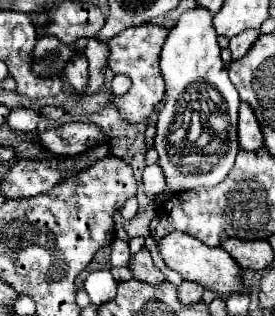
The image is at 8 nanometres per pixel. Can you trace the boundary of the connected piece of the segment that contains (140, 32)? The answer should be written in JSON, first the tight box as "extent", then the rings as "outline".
{"extent":[108,24,168,122],"outline":[[[144,24],[144,26],[128,28],[120,36],[114,36],[108,42],[108,50],[110,50],[108,68],[114,74],[126,74],[132,78],[132,87],[128,90],[128,94],[116,97],[113,101],[114,106],[118,106],[120,114],[128,122],[146,120],[154,112],[154,106],[164,98],[164,80],[160,76],[158,62],[160,62],[160,50],[162,50],[166,36],[168,36],[166,28],[154,26],[154,24]]]}

